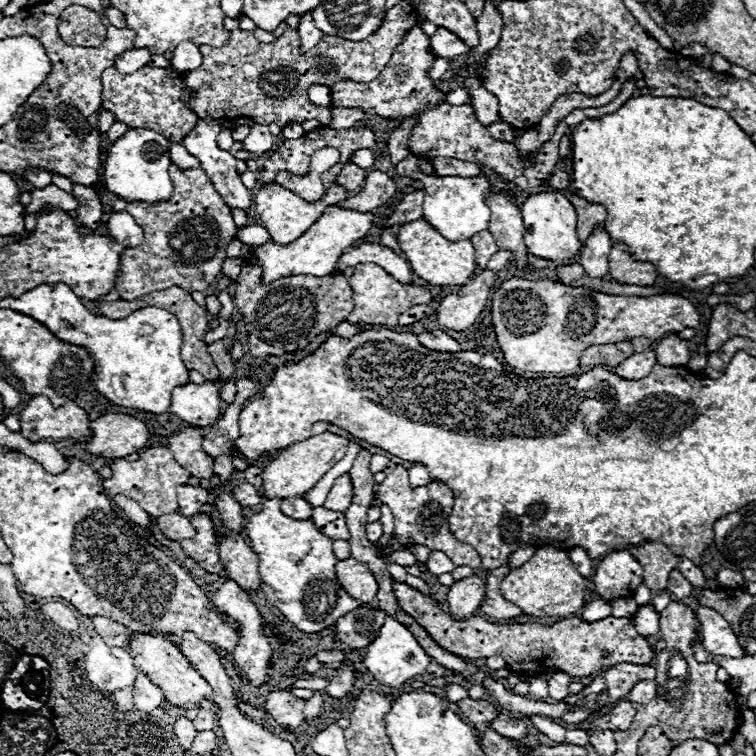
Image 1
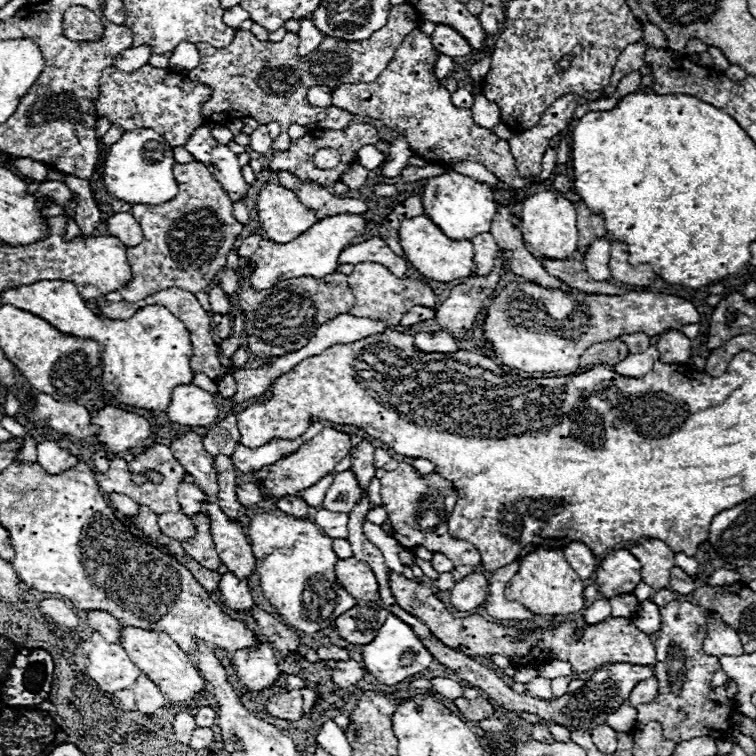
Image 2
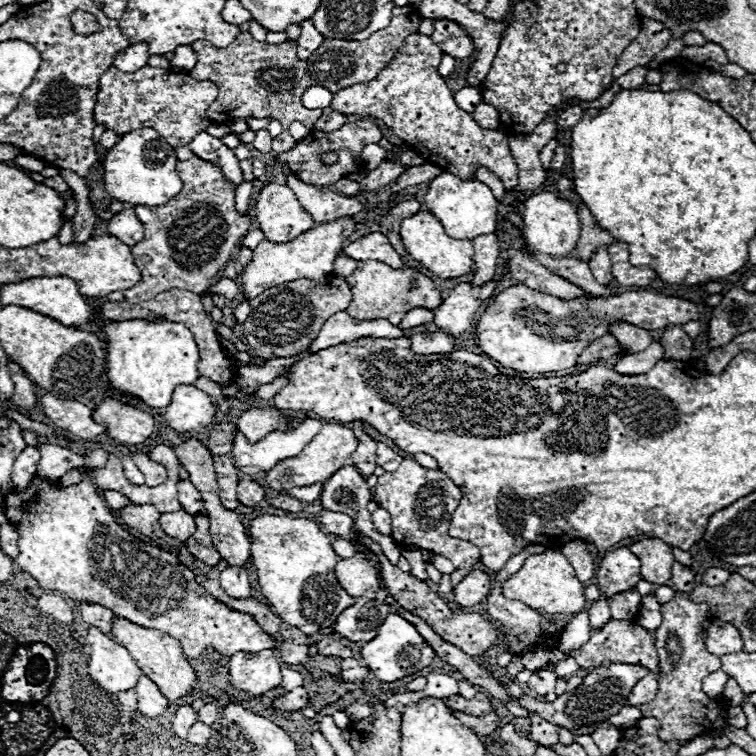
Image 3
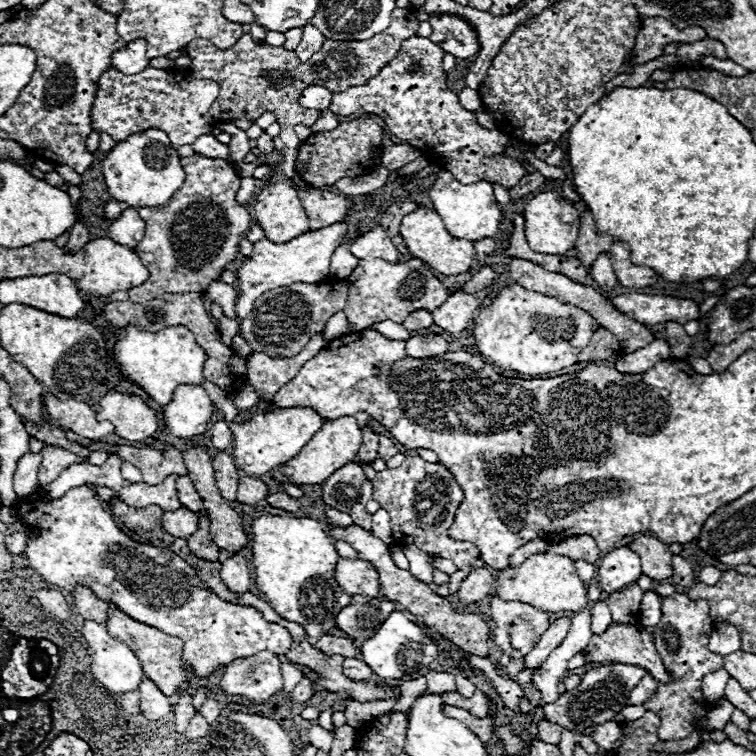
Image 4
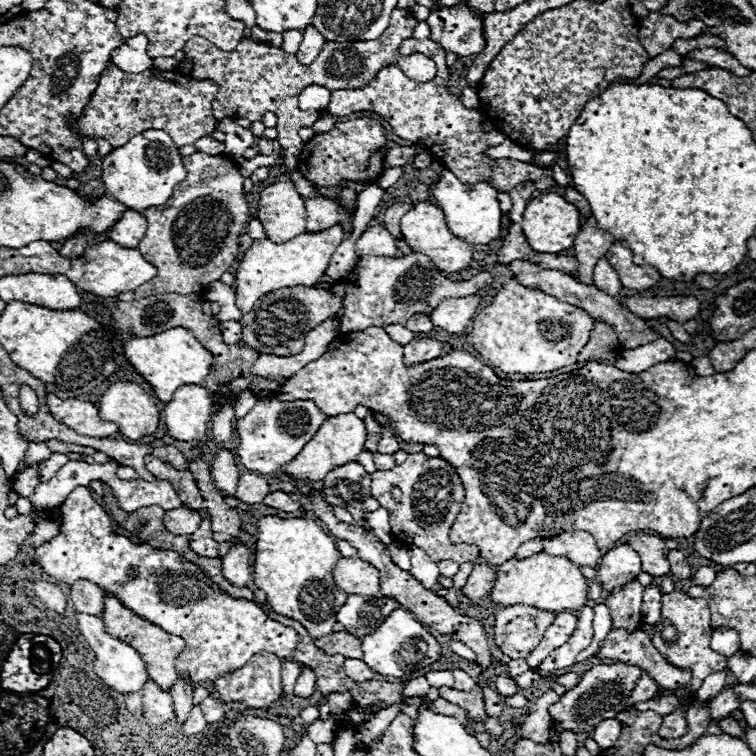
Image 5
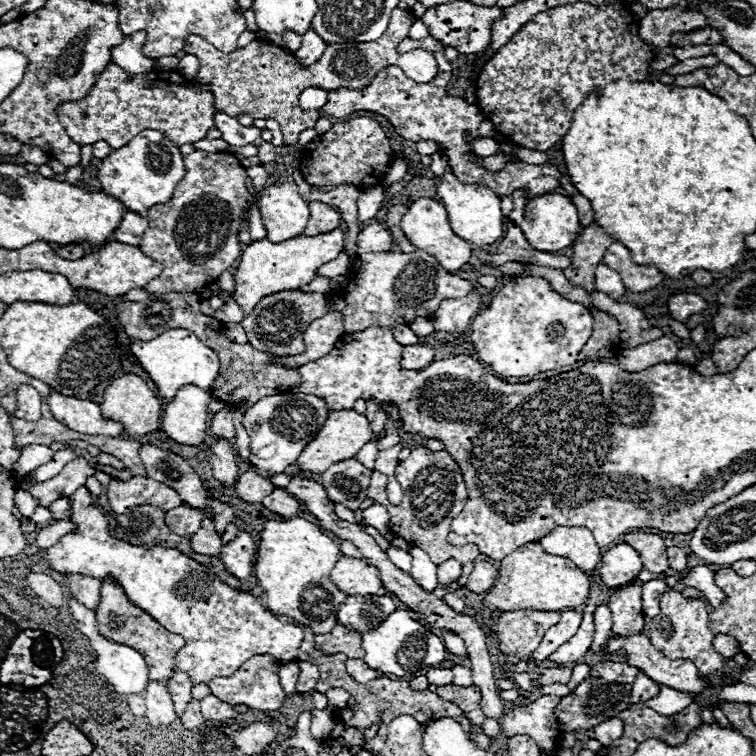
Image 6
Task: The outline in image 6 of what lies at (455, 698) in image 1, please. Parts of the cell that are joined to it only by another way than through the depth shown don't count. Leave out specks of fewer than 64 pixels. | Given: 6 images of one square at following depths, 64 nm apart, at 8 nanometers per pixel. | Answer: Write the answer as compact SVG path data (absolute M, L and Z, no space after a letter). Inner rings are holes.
M432 668L428 674L426 674L428 682L434 684L434 686L448 686L452 684L452 670L446 670L446 668Z

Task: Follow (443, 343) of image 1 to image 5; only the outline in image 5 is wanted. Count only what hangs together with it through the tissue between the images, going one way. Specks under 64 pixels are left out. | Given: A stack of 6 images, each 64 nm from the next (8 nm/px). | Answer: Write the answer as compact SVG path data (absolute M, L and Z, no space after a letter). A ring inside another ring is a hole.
M416 338L412 344L404 346L404 362L414 364L414 362L426 362L432 358L438 358L442 354L442 342L434 338Z

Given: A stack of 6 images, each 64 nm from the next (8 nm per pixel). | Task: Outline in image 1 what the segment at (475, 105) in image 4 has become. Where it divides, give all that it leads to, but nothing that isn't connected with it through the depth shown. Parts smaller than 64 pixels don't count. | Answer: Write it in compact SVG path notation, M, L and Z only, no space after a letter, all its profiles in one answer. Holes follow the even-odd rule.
M456 88L456 90L452 90L452 92L448 92L446 96L444 96L444 100L448 102L448 104L466 104L470 98L468 98L468 92L466 90L462 90L462 88Z

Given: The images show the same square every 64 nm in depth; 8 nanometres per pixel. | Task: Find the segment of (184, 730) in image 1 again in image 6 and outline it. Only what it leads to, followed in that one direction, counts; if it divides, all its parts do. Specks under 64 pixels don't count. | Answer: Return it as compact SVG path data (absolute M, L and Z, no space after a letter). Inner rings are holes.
M174 672L174 676L168 680L168 692L174 700L174 708L176 708L176 714L178 718L182 718L188 702L192 700L192 680L188 678L188 674L184 672Z

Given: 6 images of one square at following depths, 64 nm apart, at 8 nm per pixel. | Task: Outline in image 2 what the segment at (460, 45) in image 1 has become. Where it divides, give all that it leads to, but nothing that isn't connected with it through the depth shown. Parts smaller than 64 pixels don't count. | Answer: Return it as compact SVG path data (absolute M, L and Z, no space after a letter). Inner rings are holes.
M436 24L436 30L432 34L432 44L436 44L436 52L456 58L456 56L466 56L472 52L472 46L450 26Z

